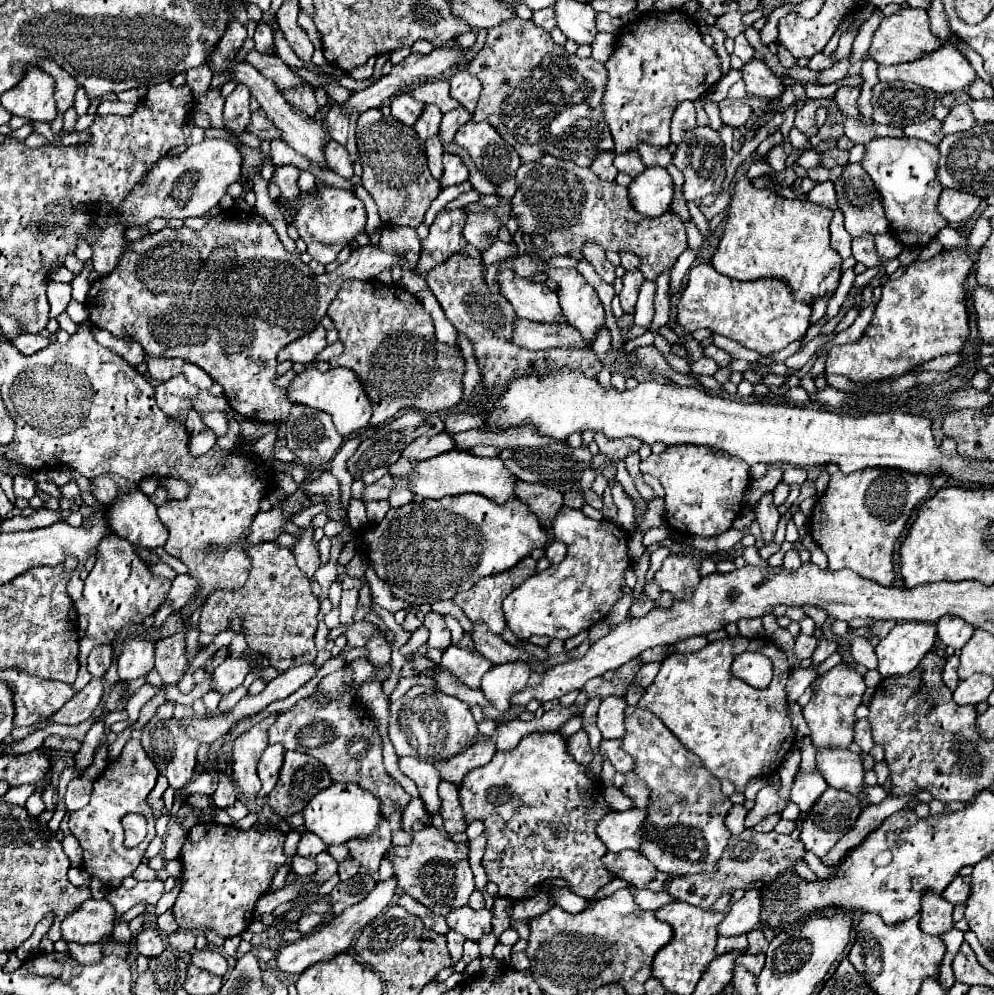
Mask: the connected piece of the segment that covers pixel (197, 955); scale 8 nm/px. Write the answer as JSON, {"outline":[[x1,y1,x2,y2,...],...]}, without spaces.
{"outline":[[196,950,192,954,192,964,216,976,224,976,228,970,228,960,222,954,212,952,212,950,202,950,202,952]]}

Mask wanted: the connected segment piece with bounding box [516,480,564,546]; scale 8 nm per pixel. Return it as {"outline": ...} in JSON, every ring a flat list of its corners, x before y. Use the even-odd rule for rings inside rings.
{"outline":[[518,480,516,496,524,504,528,504,530,512,540,520,540,524,546,530,546,536,548,536,546,546,550,546,554,542,554,536,552,536,554,516,558,514,558,508,564,506,562,504,562,494,554,488,544,488,540,484,528,484,528,482]]}

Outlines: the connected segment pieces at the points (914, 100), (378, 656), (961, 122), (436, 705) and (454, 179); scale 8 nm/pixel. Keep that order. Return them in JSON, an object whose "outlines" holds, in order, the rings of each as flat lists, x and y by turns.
{"outlines":[[[878,82,872,88,874,122,906,128,914,122,926,122,934,116,936,92,904,82]],[[372,634,372,638,368,640,368,650,368,660,370,664,374,664,374,668,384,668,386,664,390,664,390,646,382,634]],[[958,104,952,108,952,112,948,114,948,118,944,120,944,126,942,126,942,132,944,134,954,134,954,132,964,132,964,130,970,130,974,126,974,116,972,116,972,110,968,104]],[[412,686,402,698,390,704,388,734,398,756,412,756,436,764,464,752,474,736,478,736,478,722,474,720,470,706,456,696,434,692,426,686]],[[444,152,442,162,444,162,444,172,442,172,442,178,440,178,442,188,456,186,456,184,462,184,462,182,468,180,468,168,464,166,464,162,460,160,458,154]]]}

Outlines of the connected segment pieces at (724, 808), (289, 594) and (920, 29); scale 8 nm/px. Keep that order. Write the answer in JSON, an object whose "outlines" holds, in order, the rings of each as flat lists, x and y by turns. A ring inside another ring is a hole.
{"outlines":[[[636,708,630,716,626,716,626,734,622,738,622,750,628,752,634,758,634,774,646,782,650,788,650,806,646,810,646,820,642,826,642,842,640,852,662,872,706,872,714,870,714,864,718,856,722,854,730,830,724,824,724,818,728,810,732,808,732,802,728,796,720,792,720,780,712,776,704,766,702,760,690,752,652,712]],[[260,542,250,548,250,558,250,576,238,592,214,592,214,596,204,602,198,624,200,632,218,636,220,632,230,630,234,618,240,618,248,648,268,658,270,666,278,672,304,662,314,662,314,630,318,624,316,614,320,610,320,602,312,594,308,578,298,568,294,552,276,542]],[[902,8,898,14,884,18,882,24,878,26,878,30,874,32,870,56,878,64,902,64,902,62,918,60,926,52,934,52,934,48,940,48,940,46,942,46,942,40,936,38,930,32,926,10,922,10,922,8]]]}

